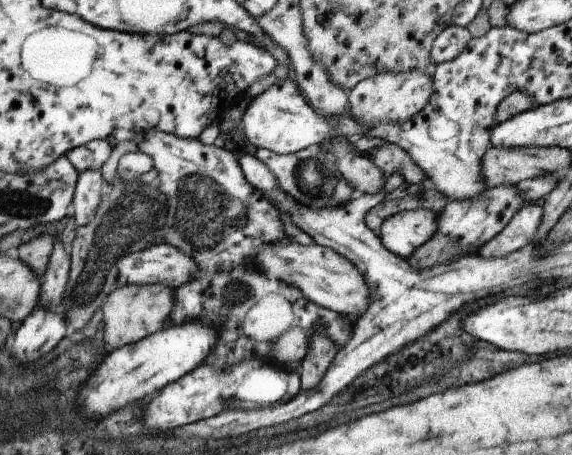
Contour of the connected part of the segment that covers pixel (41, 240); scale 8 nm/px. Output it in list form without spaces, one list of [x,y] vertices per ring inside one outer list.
[[[50,234],[34,237],[18,247],[16,256],[22,263],[28,263],[38,277],[43,278],[55,242],[56,238]]]

